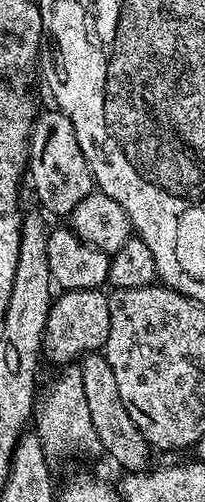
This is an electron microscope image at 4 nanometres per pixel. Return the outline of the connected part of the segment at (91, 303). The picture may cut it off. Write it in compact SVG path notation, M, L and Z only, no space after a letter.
M100 290L61 291L53 299L52 309L44 327L43 355L59 366L79 361L89 352L100 352L110 334L108 296Z

